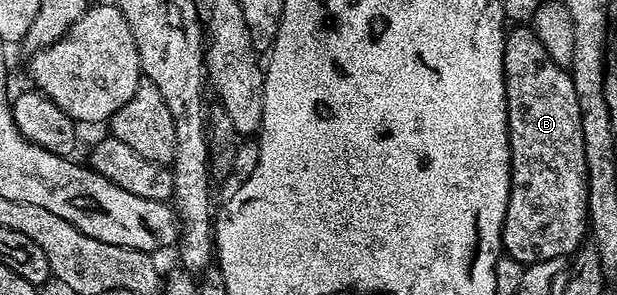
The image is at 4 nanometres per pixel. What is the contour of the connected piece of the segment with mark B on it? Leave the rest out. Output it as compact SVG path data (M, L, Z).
M513 27L506 32L503 71L509 120L509 198L501 224L504 256L522 266L556 257L568 258L581 248L589 228L588 169L584 159L583 119L579 115L575 83L568 68L547 55L547 47L543 47L537 34L529 27Z

